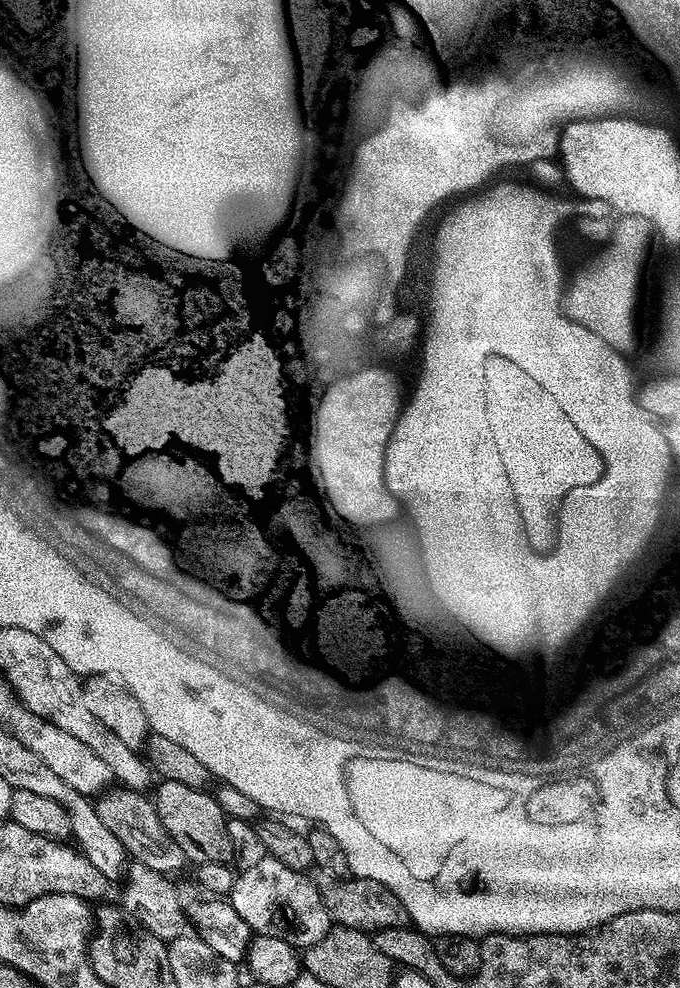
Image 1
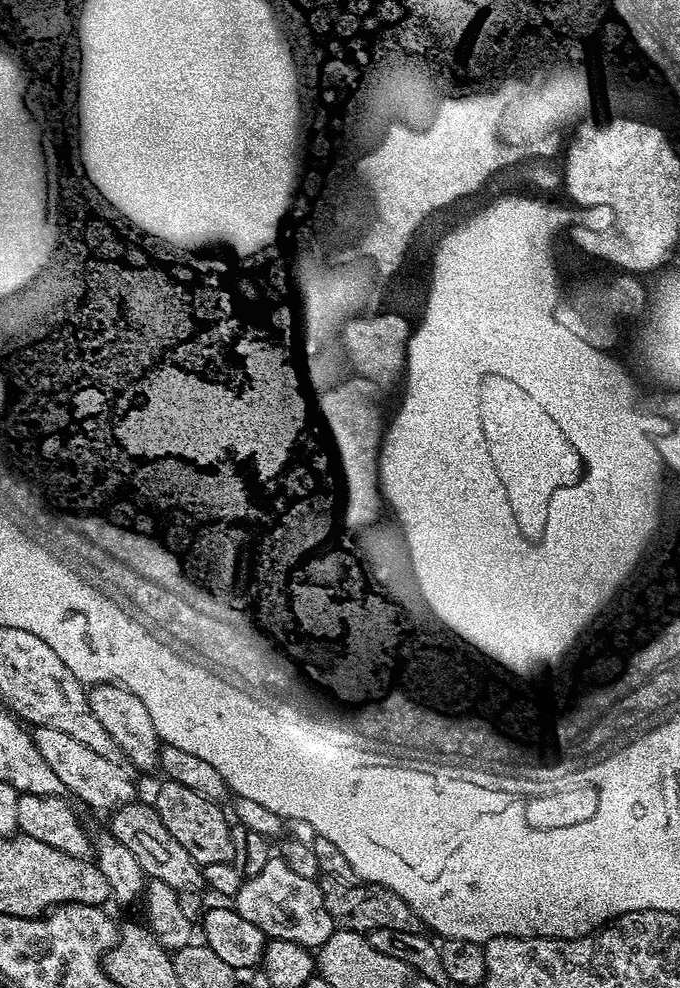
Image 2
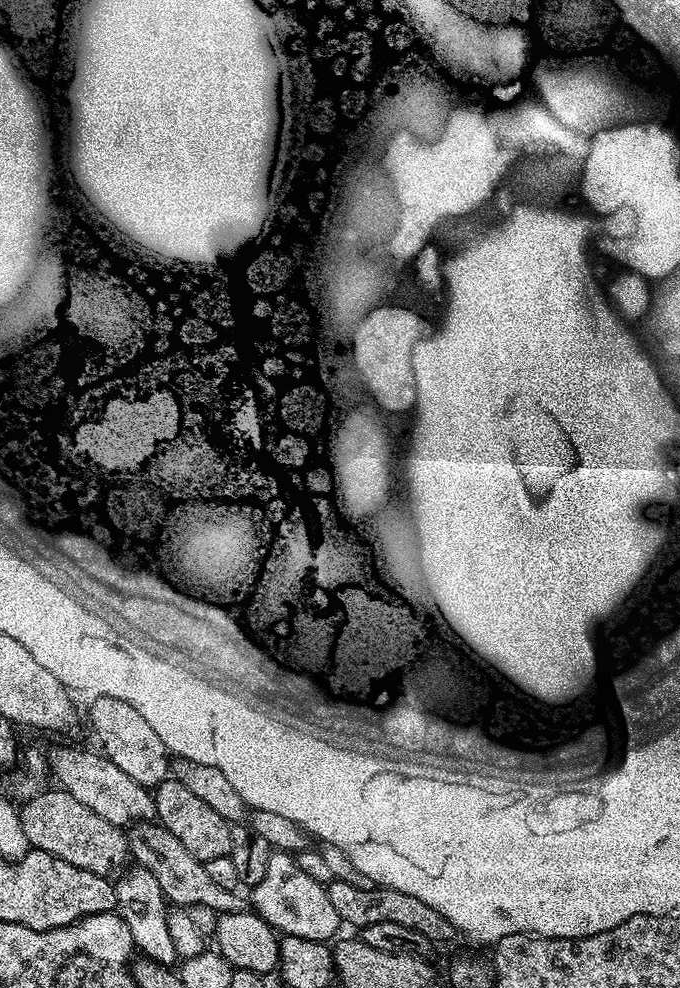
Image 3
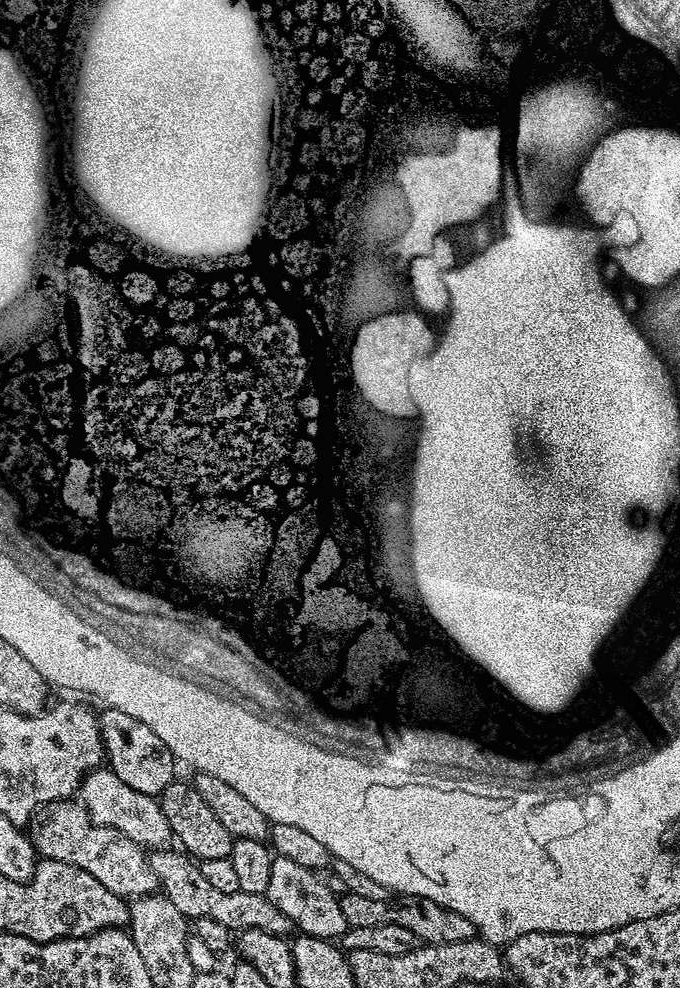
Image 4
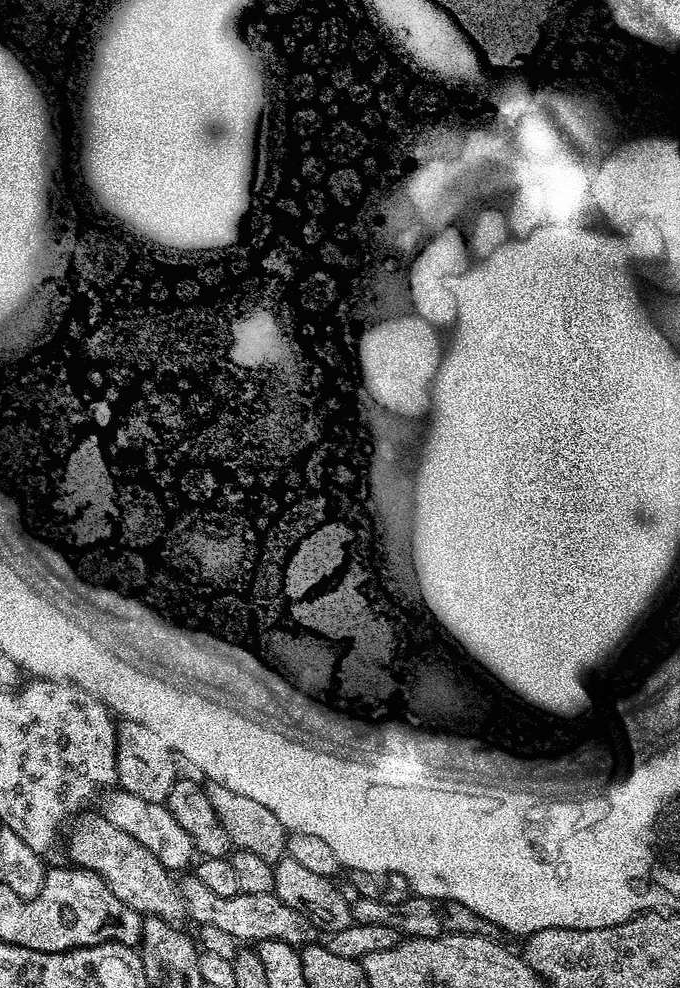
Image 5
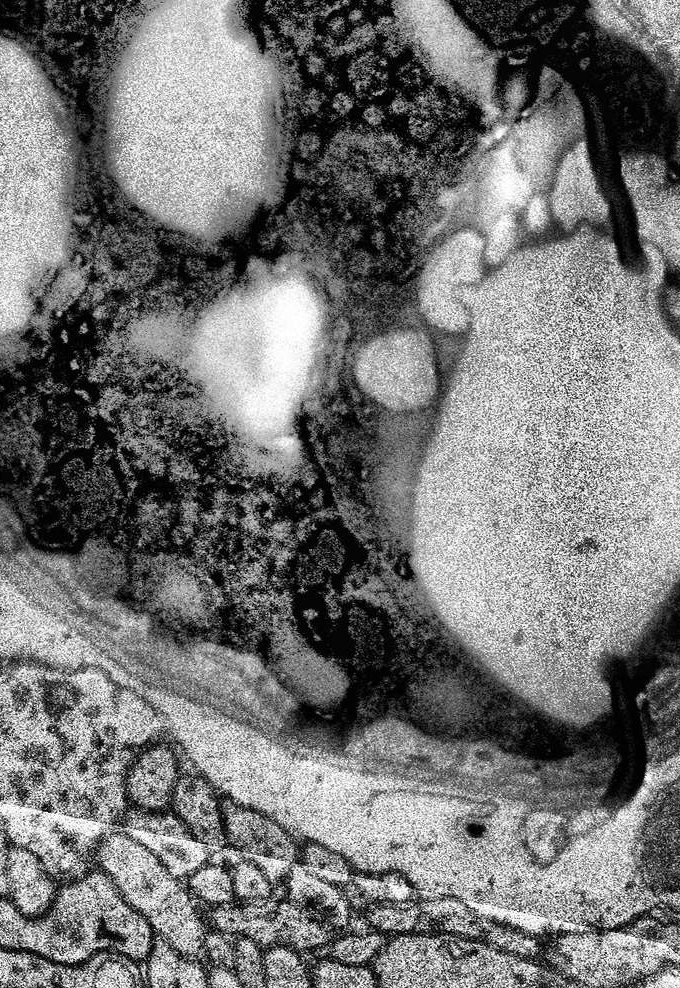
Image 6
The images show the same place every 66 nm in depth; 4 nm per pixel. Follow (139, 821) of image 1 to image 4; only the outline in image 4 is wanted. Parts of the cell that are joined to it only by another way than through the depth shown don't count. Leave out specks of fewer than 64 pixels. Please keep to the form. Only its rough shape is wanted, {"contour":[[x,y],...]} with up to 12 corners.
{"contour":[[180,850],[153,851],[159,891],[184,917],[287,937],[267,895],[226,894]]}

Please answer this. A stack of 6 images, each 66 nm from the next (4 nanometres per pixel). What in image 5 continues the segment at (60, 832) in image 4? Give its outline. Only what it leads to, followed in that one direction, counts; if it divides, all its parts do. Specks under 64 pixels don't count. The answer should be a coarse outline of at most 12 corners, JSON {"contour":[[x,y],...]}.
{"contour":[[81,815],[69,861],[126,906],[180,922],[173,873],[103,815]]}

